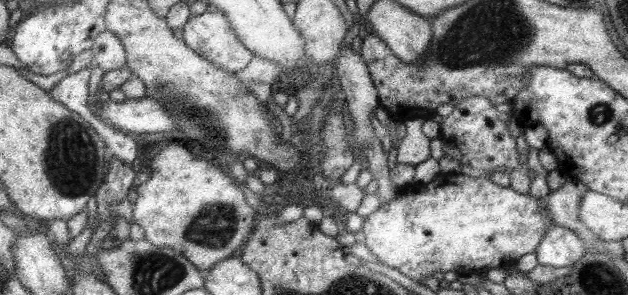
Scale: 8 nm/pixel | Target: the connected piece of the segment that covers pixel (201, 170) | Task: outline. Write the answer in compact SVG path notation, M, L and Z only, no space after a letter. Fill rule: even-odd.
M164 145L160 153L151 159L150 175L147 180L134 189L132 220L144 230L143 239L155 244L156 247L170 248L182 253L196 269L204 274L204 269L210 269L218 261L232 256L232 253L242 245L246 235L252 229L254 213L250 205L244 201L240 187L226 177L224 164L212 165L214 161L194 159L184 147Z

